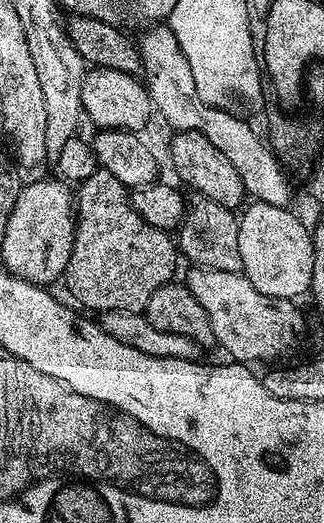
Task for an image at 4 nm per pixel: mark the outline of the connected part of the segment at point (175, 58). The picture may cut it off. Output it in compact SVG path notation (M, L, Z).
M154 25L142 34L145 35L139 38L139 49L143 81L156 117L158 114L170 126L170 131L199 132L207 136L207 140L211 140L211 144L215 144L215 148L219 148L219 152L223 152L223 156L235 164L235 172L239 172L239 180L243 180L243 188L250 199L288 207L289 182L285 179L286 171L268 141L262 135L260 138L243 119L224 114L224 109L209 106L199 97L191 76L191 64L187 64L187 56L183 56L168 25Z

